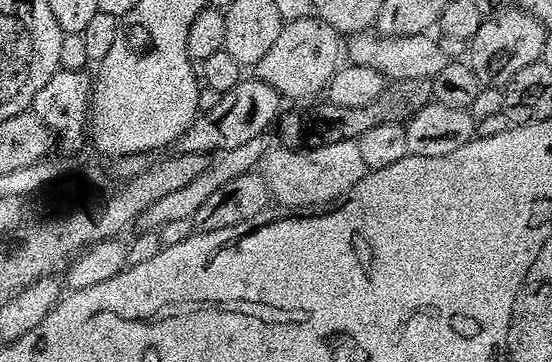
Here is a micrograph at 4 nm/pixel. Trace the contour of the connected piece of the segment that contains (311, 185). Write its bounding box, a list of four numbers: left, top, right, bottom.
[264,141,368,211]

